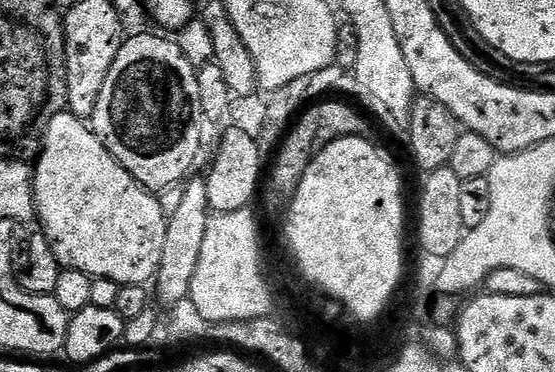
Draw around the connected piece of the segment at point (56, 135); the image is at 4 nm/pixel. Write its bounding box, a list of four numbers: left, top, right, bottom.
[33,110,168,286]

